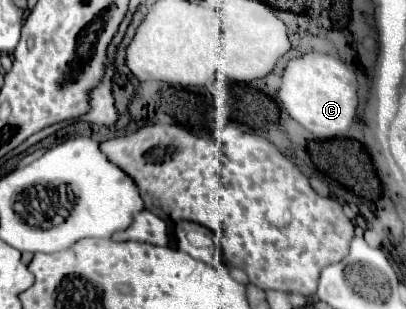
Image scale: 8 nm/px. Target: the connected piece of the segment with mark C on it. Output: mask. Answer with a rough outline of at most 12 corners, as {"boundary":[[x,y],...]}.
{"boundary":[[335,55],[291,59],[277,93],[317,139],[345,137],[355,71]]}

